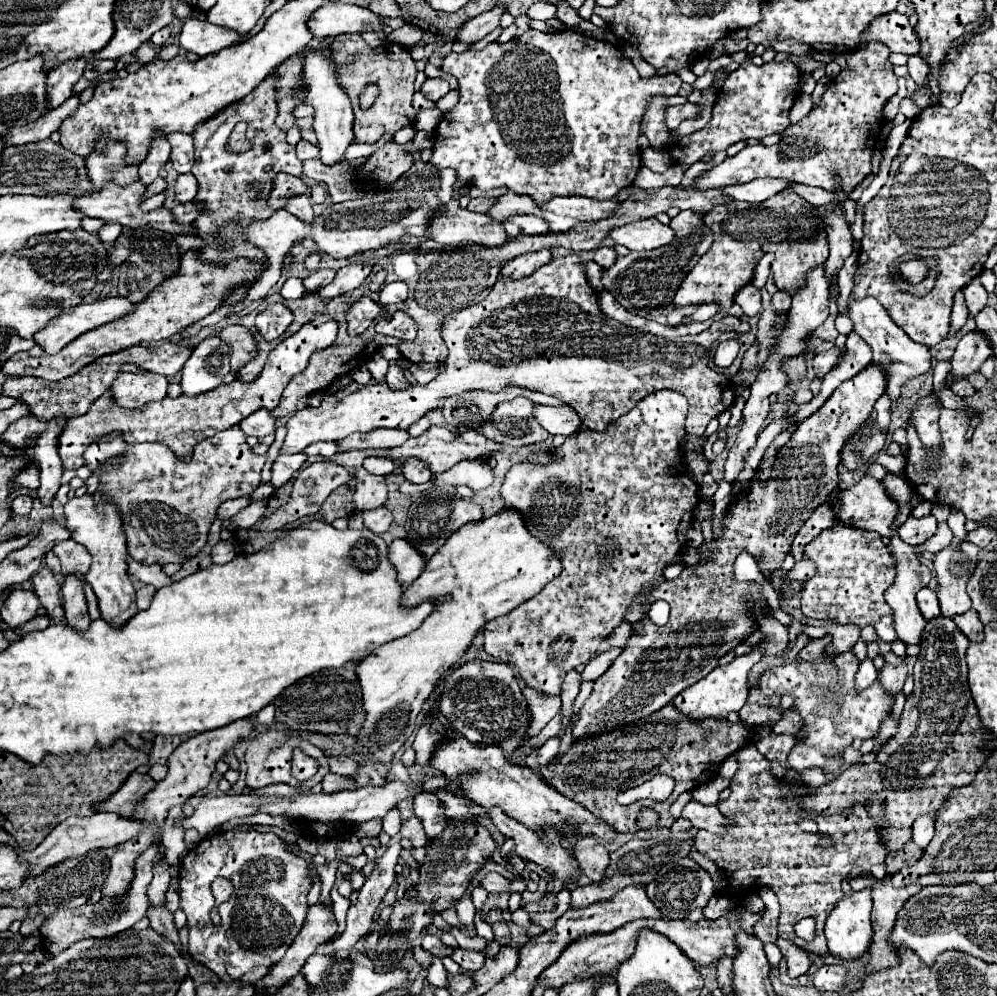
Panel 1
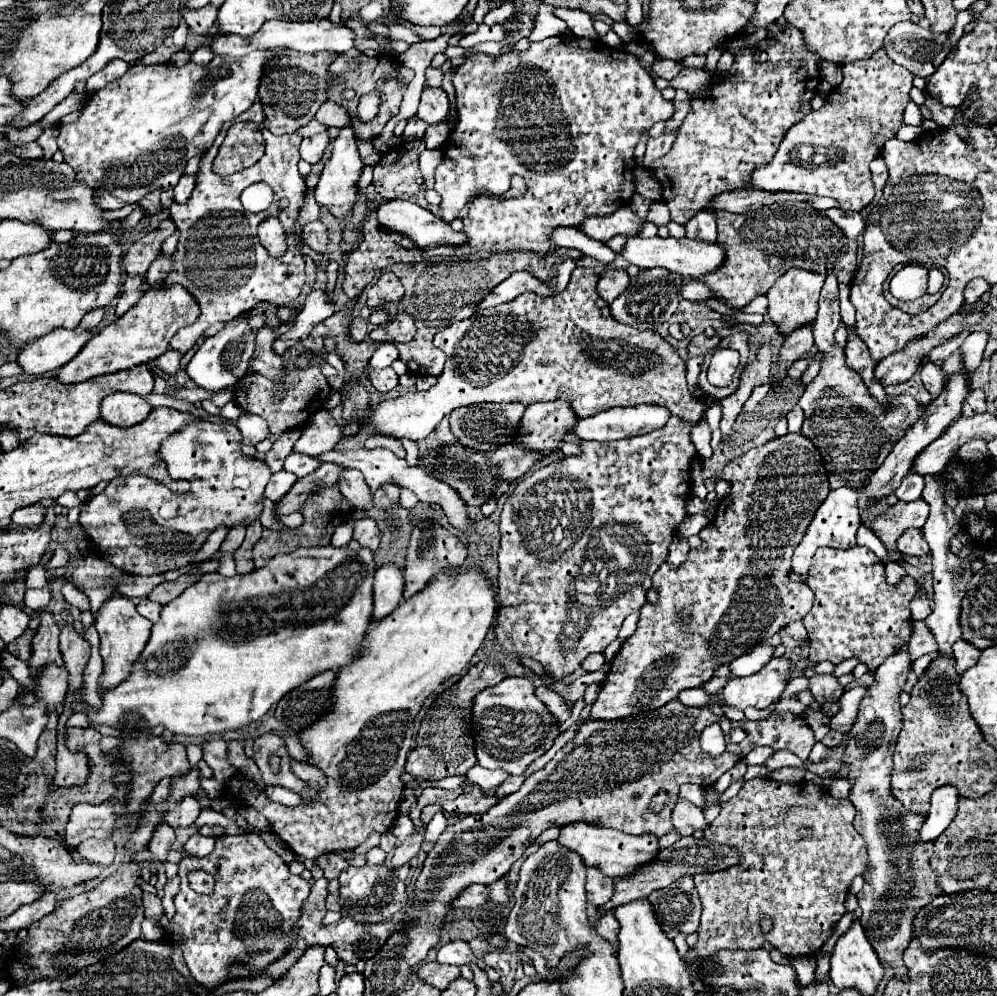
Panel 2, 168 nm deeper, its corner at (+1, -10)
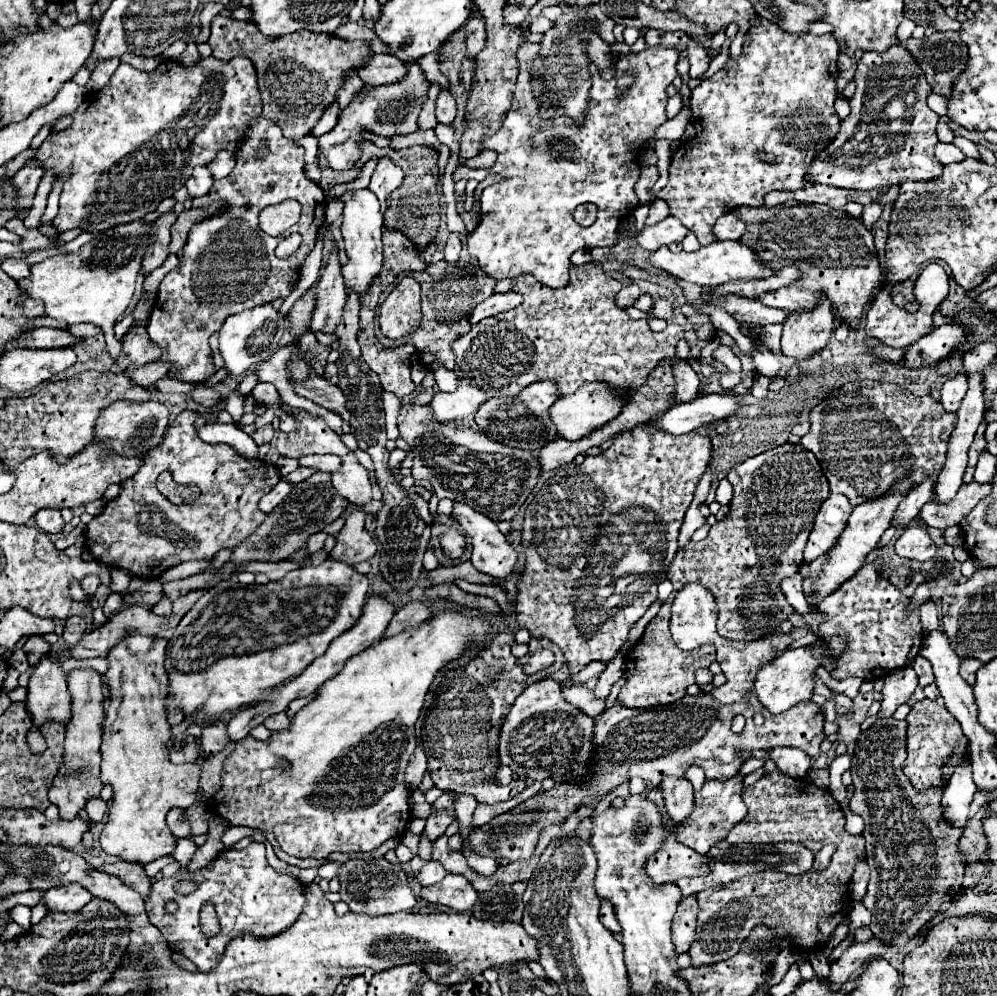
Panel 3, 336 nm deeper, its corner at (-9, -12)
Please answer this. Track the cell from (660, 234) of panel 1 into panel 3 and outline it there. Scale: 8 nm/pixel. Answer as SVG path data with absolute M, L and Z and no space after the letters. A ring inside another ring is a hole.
M714 241L706 247L700 247L694 253L672 253L666 245L660 247L658 251L652 251L648 257L652 267L664 269L674 277L680 277L684 281L702 285L702 287L718 287L722 283L734 281L734 279L760 279L760 277L770 277L774 271L764 267L758 257L754 255L754 251L748 251L748 247L740 241Z

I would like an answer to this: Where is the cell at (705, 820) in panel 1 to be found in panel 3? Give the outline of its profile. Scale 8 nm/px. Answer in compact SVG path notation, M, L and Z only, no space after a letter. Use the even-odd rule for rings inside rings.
M664 779L662 795L674 821L684 821L694 811L694 789L688 779Z

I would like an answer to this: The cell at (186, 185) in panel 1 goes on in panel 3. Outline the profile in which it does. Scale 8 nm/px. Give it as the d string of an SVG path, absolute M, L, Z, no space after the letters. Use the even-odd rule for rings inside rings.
M196 167L192 177L186 181L186 189L192 197L200 197L200 195L206 195L212 187L214 179L210 175L210 171L206 167Z

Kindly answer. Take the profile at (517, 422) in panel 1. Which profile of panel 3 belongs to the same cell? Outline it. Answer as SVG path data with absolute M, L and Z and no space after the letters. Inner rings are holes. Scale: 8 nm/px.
M590 383L590 385L582 385L570 397L560 397L550 407L550 421L556 425L558 437L562 437L566 441L576 441L576 439L582 439L582 437L590 435L592 431L604 427L606 423L610 423L620 413L622 407L624 407L622 399L618 399L618 395L610 395L610 391L606 391L606 387L602 387L602 383Z

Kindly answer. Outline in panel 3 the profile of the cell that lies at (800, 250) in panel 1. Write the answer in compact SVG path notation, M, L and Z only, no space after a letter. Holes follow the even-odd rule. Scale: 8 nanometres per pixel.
M826 295L810 311L792 311L784 321L782 353L794 359L806 359L818 353L834 331L834 311Z

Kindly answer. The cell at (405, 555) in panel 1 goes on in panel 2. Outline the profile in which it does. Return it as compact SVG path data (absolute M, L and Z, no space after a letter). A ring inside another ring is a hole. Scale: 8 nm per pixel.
M388 563L376 571L374 587L372 587L374 621L384 619L400 605L402 591L404 591L404 575L396 565Z

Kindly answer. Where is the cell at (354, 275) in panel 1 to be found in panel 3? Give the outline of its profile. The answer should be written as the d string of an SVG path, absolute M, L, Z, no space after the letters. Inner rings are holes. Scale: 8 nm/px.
M288 343L288 345L282 345L266 363L258 365L258 377L260 381L270 381L276 385L276 389L280 391L282 399L286 405L290 407L298 407L298 409L304 409L304 411L310 411L312 415L324 419L336 433L342 433L342 417L336 413L336 411L328 411L324 409L322 405L316 405L314 401L310 399L304 399L304 397L298 397L292 389L292 385L288 383L288 361L298 353L298 347L294 343Z

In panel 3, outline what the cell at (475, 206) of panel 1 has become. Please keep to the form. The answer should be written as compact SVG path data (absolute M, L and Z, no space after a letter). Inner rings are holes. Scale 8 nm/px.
M522 43L518 49L518 63L520 63L520 73L518 73L518 83L512 99L512 107L504 119L502 129L498 129L496 135L490 135L482 139L484 149L492 149L498 153L498 159L492 167L488 169L470 169L470 167L456 167L452 179L476 179L482 181L490 173L500 173L506 177L502 183L494 183L486 187L480 195L480 225L468 233L466 245L472 257L478 259L480 267L488 271L494 279L506 279L506 277L518 277L522 273L534 275L542 285L548 285L552 289L560 289L568 285L568 271L570 271L570 255L578 247L610 247L616 243L616 225L632 215L632 211L638 207L638 197L634 191L634 185L640 177L640 163L638 163L638 153L642 153L646 141L654 137L656 129L668 119L666 117L666 87L674 81L676 73L676 61L680 53L674 47L650 47L640 53L630 53L630 55L620 55L618 59L612 61L612 77L604 79L602 71L594 65L588 63L588 73L590 73L590 93L588 93L588 107L586 107L586 117L582 121L582 127L576 123L574 117L570 115L558 115L550 119L540 117L540 101L532 93L532 63L534 59L540 57L540 43ZM622 75L632 75L634 83L620 93L616 87L616 81ZM518 183L524 187L530 187L530 201L534 201L534 211L530 211L530 203L526 203L526 191L518 191ZM580 203L594 203L598 207L598 217L594 225L588 229L576 229L574 221L574 209Z

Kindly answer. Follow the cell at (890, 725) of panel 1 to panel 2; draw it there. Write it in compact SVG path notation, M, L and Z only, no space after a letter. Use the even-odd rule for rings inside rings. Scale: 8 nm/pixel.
M902 649L888 657L878 669L876 679L868 687L860 707L856 723L850 729L850 739L842 755L842 763L848 767L846 779L852 789L848 801L856 809L854 829L864 837L868 849L868 871L864 873L864 887L856 895L862 909L860 923L864 933L878 953L884 965L892 965L896 977L906 977L906 967L902 963L902 953L912 939L912 921L916 913L928 905L934 897L942 895L938 885L938 873L930 867L932 841L920 841L920 825L924 815L908 813L890 789L892 755L896 747L898 733L902 729L902 713L898 705L898 695L904 689L906 677L910 673L908 649Z

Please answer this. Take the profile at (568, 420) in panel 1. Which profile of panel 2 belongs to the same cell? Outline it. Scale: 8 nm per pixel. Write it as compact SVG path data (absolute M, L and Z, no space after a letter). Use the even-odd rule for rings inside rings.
M636 405L634 409L606 409L596 413L594 417L580 419L578 425L574 427L574 435L584 439L584 441L616 441L616 439L628 439L636 435L644 435L650 431L656 431L668 423L668 409L660 409L660 405Z

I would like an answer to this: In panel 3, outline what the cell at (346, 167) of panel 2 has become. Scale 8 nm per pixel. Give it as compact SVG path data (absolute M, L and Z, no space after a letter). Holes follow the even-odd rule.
M356 189L356 191L344 191L342 195L326 195L328 201L342 201L344 213L342 213L342 237L348 253L348 263L342 267L342 275L346 281L346 287L354 287L358 293L366 291L370 281L378 275L382 267L382 215L380 215L380 203L376 195L370 189Z

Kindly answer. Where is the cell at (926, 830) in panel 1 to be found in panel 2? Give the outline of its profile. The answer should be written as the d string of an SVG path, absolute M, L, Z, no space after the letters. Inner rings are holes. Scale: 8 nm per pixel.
M942 785L932 793L930 799L930 811L926 815L926 821L920 829L922 841L934 841L944 833L944 829L952 823L956 809L958 809L958 791L952 785Z

